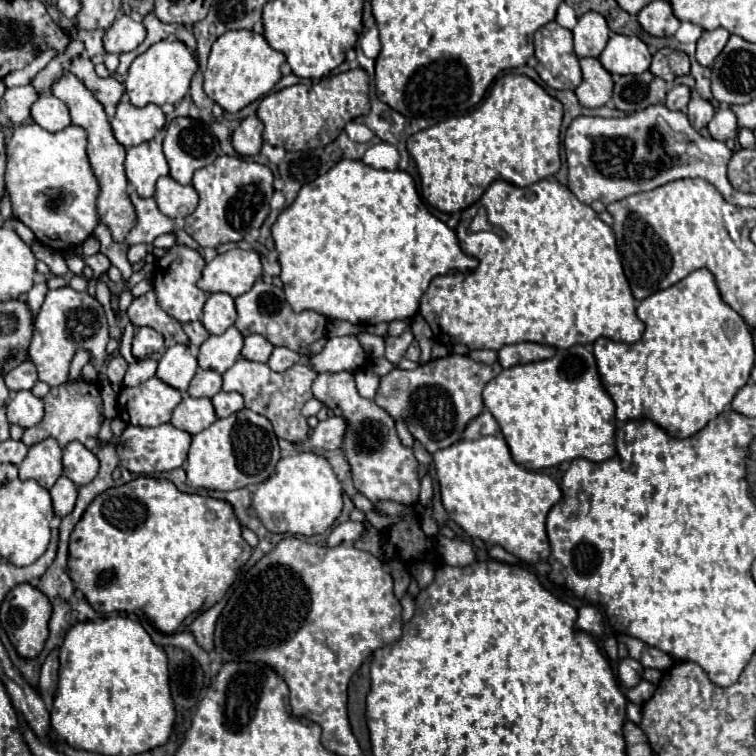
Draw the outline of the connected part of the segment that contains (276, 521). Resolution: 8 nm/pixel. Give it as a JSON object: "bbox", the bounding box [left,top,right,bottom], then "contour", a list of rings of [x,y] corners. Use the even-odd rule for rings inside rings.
{"bbox":[253,451,343,535],"contour":[[[311,451],[281,457],[275,475],[257,485],[253,493],[253,509],[261,523],[271,533],[289,535],[319,535],[327,531],[343,509],[343,491],[329,461]]]}

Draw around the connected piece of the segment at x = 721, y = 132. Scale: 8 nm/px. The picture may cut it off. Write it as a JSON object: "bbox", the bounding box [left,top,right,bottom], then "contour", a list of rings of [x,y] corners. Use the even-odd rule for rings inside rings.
{"bbox":[707,107,737,141],"contour":[[[721,107],[715,117],[711,119],[711,123],[707,125],[709,133],[713,139],[717,141],[727,141],[727,139],[735,139],[737,137],[737,117],[729,107]]]}

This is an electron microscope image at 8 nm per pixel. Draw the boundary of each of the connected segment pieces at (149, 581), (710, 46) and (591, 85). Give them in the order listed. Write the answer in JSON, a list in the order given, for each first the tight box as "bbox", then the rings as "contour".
[{"bbox":[67,477,251,633],"contour":[[[137,477],[93,499],[71,533],[67,567],[75,587],[83,591],[95,611],[135,613],[149,617],[159,631],[173,633],[181,623],[187,626],[179,630],[189,628],[195,619],[191,613],[199,614],[223,599],[249,555],[251,547],[241,537],[241,523],[227,501],[181,493],[167,479]]]},{"bbox":[697,29,729,65],"contour":[[[727,29],[703,31],[701,39],[697,41],[697,61],[701,65],[711,65],[715,61],[715,57],[723,51],[727,39],[729,39],[729,31]]]},{"bbox":[575,59,613,107],"contour":[[[581,59],[583,83],[575,89],[575,95],[583,107],[603,107],[611,99],[613,77],[601,65],[599,59]]]}]

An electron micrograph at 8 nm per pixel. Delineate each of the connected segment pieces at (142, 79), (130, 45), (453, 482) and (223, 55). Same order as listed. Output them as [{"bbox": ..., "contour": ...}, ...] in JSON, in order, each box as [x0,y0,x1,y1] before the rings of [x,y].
[{"bbox":[125,39,197,107],"contour":[[[163,39],[155,45],[151,45],[145,53],[141,53],[129,67],[129,75],[125,81],[127,95],[135,107],[145,107],[149,103],[165,105],[165,103],[177,103],[189,93],[189,83],[197,71],[197,61],[189,47],[181,41]]]},{"bbox":[103,15,147,53],"contour":[[[123,15],[105,33],[105,39],[103,39],[105,51],[107,53],[133,51],[143,43],[145,35],[147,35],[147,31],[145,31],[145,25],[141,21],[133,19],[131,15]]]},{"bbox":[433,435,561,565],"contour":[[[501,435],[459,441],[433,453],[433,463],[437,467],[443,507],[469,537],[501,545],[529,565],[549,559],[545,519],[549,509],[561,499],[561,489],[549,475],[517,465]]]},{"bbox":[203,29,285,113],"contour":[[[247,29],[229,31],[223,33],[211,47],[207,69],[205,69],[205,83],[203,89],[219,103],[227,113],[237,113],[239,109],[247,107],[255,99],[267,95],[277,81],[281,79],[281,65],[285,61],[285,55],[281,51],[275,51],[263,35]]]}]

